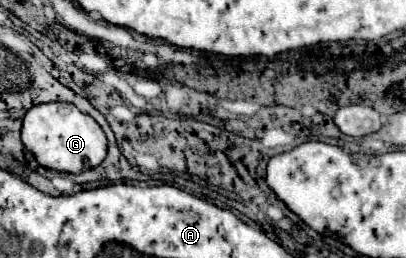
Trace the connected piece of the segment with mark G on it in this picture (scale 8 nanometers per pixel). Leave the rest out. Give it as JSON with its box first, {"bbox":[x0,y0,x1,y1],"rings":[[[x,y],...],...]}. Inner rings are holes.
{"bbox":[21,102,107,174],"rings":[[[65,102],[33,106],[23,118],[21,140],[43,168],[57,172],[79,174],[83,170],[99,166],[107,156],[107,138],[101,126],[89,114],[83,114],[77,106]]]}

